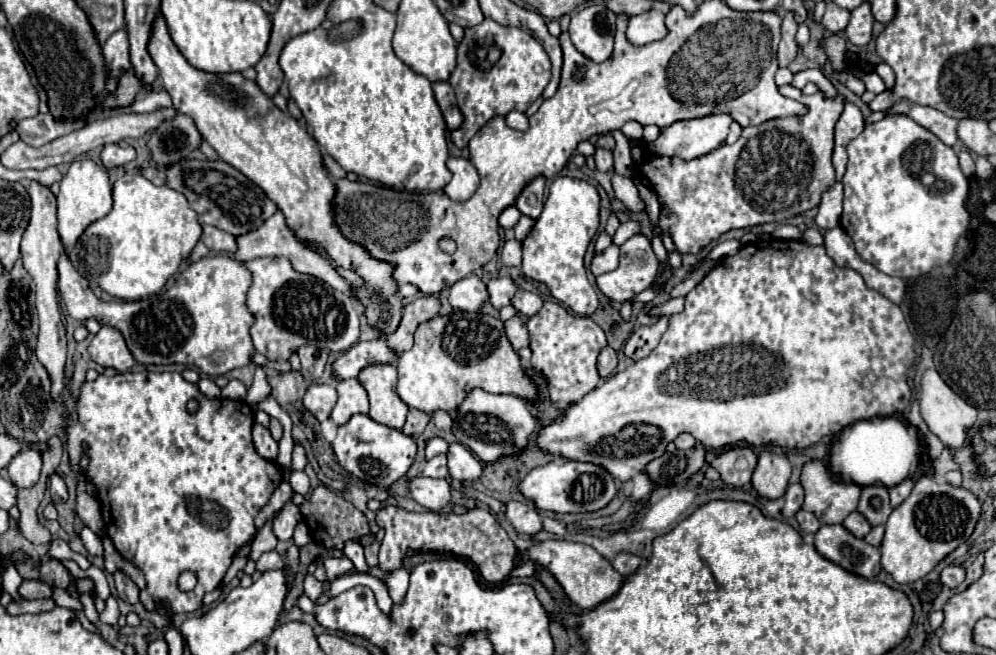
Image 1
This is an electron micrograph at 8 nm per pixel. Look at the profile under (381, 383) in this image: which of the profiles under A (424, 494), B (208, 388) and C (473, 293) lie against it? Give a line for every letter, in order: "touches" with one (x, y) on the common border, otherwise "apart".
A: apart
B: apart
C: apart

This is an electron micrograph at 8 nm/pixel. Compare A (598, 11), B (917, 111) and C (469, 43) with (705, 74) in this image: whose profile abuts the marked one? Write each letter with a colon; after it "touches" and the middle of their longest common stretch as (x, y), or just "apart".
A: touches (586, 56)
B: apart
C: touches (482, 127)

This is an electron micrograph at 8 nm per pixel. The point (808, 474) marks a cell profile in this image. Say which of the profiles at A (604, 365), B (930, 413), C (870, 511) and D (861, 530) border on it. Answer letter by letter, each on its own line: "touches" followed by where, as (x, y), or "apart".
A: apart
B: apart
C: touches (859, 498)
D: touches (848, 515)

